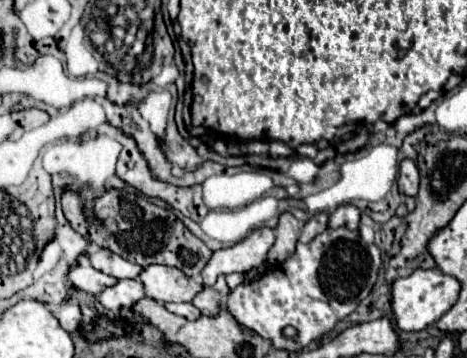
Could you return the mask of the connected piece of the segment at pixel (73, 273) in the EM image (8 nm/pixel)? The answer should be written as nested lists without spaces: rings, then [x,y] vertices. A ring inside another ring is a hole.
[[[77,263],[75,267],[71,267],[69,275],[67,275],[69,283],[75,287],[75,289],[81,289],[81,291],[87,291],[87,293],[99,293],[103,291],[105,287],[111,287],[115,285],[115,277],[109,277],[105,273],[99,273],[97,269],[93,269],[91,265],[81,265]]]

